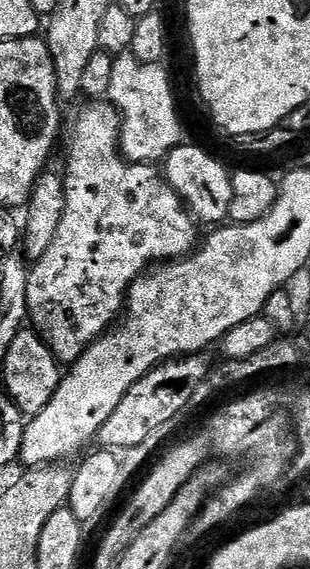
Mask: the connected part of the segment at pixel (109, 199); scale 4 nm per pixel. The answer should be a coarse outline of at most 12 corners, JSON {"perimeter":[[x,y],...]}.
{"perimeter":[[80,112],[65,206],[28,273],[61,365],[117,323],[128,287],[197,247],[164,173]]}

